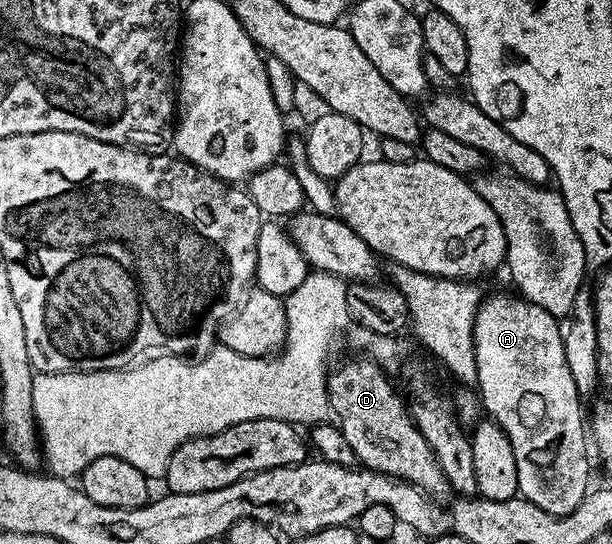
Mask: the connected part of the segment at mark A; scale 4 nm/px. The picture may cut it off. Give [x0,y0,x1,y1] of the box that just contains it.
[473,296,590,516]

